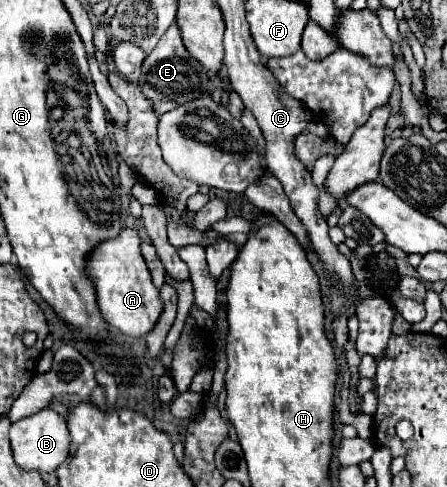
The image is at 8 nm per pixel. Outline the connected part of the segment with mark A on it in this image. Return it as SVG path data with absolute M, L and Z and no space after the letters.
M124 228L118 238L98 244L98 248L86 260L86 270L96 286L98 308L112 328L134 338L140 338L154 328L162 314L162 300L140 254L140 238L136 230Z

